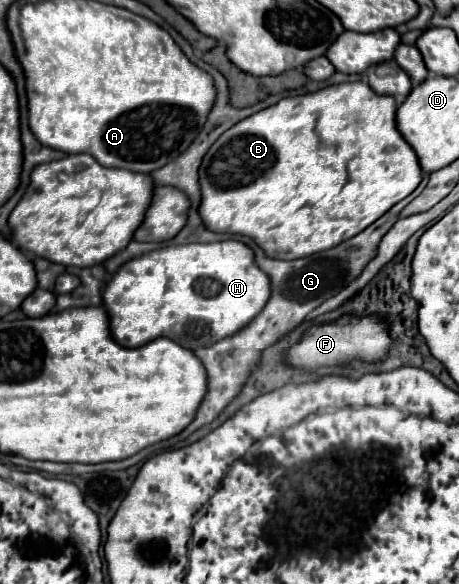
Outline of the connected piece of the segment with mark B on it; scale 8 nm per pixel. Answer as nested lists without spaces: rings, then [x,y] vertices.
[[[346,82],[346,84],[334,84],[328,88],[322,88],[322,90],[312,92],[312,94],[282,98],[278,104],[268,106],[266,110],[260,110],[258,114],[252,114],[252,116],[244,118],[242,122],[234,124],[230,130],[226,130],[226,134],[222,134],[210,146],[210,150],[202,158],[198,176],[200,176],[198,182],[200,182],[200,192],[202,192],[198,214],[208,230],[220,232],[220,234],[228,232],[228,234],[248,236],[264,250],[266,256],[278,258],[278,260],[296,260],[296,258],[312,256],[316,252],[334,248],[340,242],[362,232],[366,226],[370,226],[374,220],[378,220],[382,214],[386,214],[396,202],[406,198],[420,184],[422,170],[420,170],[416,152],[410,148],[410,144],[396,130],[396,102],[394,102],[394,98],[374,94],[374,90],[370,90],[370,86],[364,82]]]

